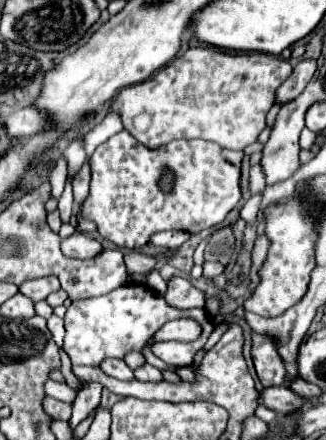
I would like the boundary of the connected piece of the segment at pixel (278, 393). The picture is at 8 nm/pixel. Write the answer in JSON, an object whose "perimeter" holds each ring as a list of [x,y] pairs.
{"perimeter":[[[273,386],[273,388],[265,388],[261,392],[261,404],[265,404],[267,408],[275,410],[277,414],[285,416],[285,414],[291,414],[295,410],[301,410],[309,404],[309,400],[305,400],[303,396],[295,394],[293,390],[285,388],[285,386]]]}

